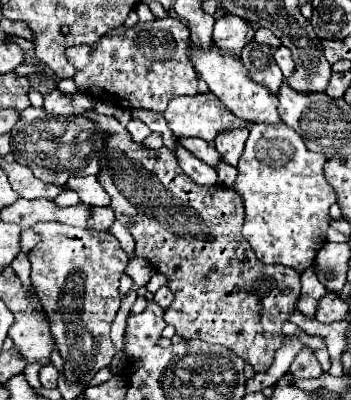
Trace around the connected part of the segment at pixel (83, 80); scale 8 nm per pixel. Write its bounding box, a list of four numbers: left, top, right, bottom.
[66,17,196,111]

